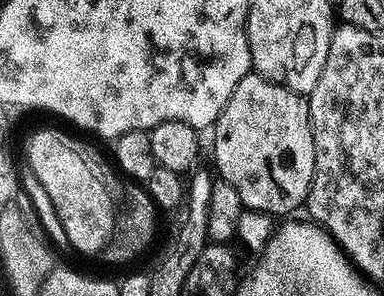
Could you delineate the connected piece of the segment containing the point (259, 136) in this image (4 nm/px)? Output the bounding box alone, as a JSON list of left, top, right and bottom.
[215,72,315,216]

